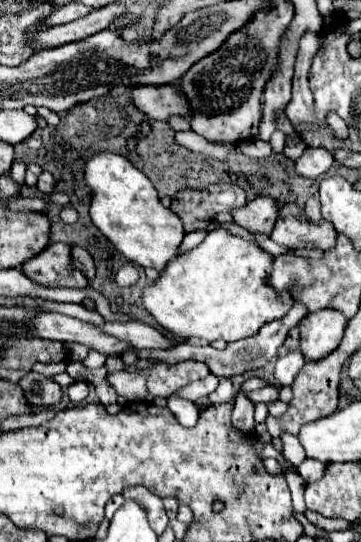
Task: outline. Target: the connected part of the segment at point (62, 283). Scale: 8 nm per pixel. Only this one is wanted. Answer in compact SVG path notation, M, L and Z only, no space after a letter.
M56 242L24 264L26 276L48 288L88 288L86 276L72 266L70 246Z

